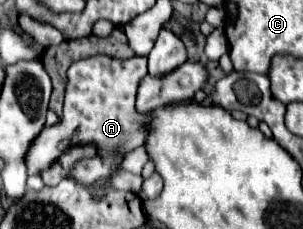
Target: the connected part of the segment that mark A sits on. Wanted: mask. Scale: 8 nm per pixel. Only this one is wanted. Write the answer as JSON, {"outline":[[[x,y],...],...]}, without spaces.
{"outline":[[[95,55],[75,61],[69,71],[65,91],[63,117],[53,127],[45,127],[29,149],[29,175],[39,175],[47,169],[71,143],[95,143],[99,151],[127,153],[143,145],[143,135],[137,125],[141,115],[135,113],[135,95],[141,79],[147,75],[147,57],[115,59],[109,55]]]}

